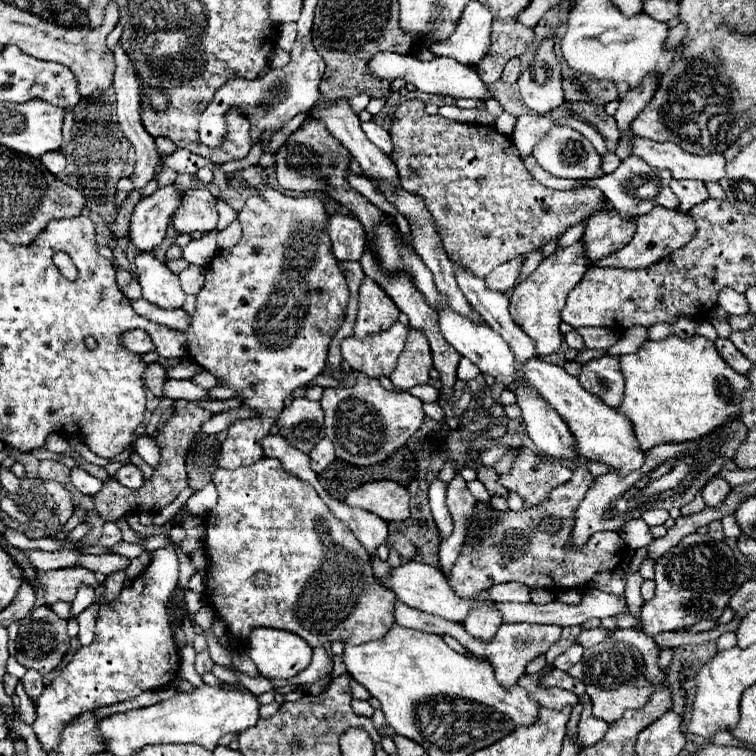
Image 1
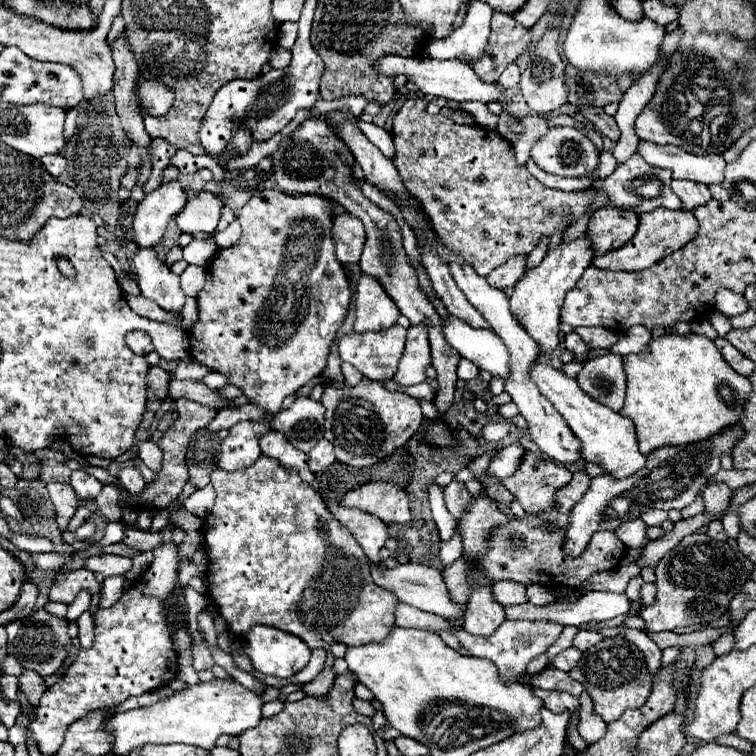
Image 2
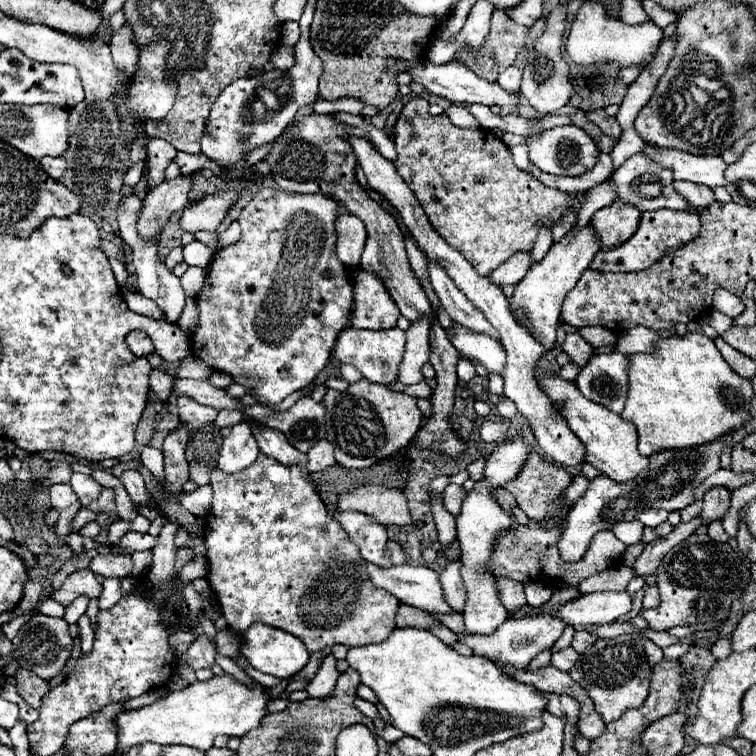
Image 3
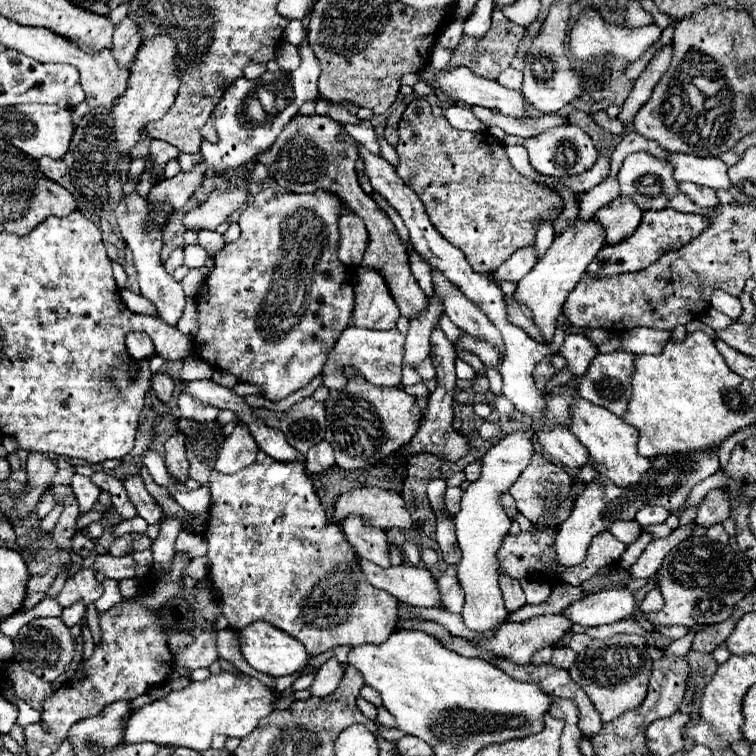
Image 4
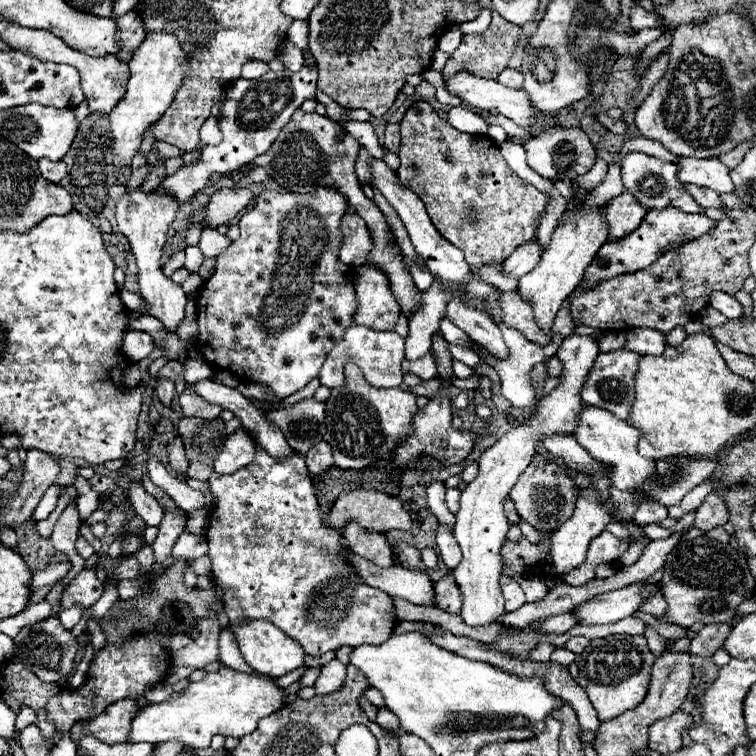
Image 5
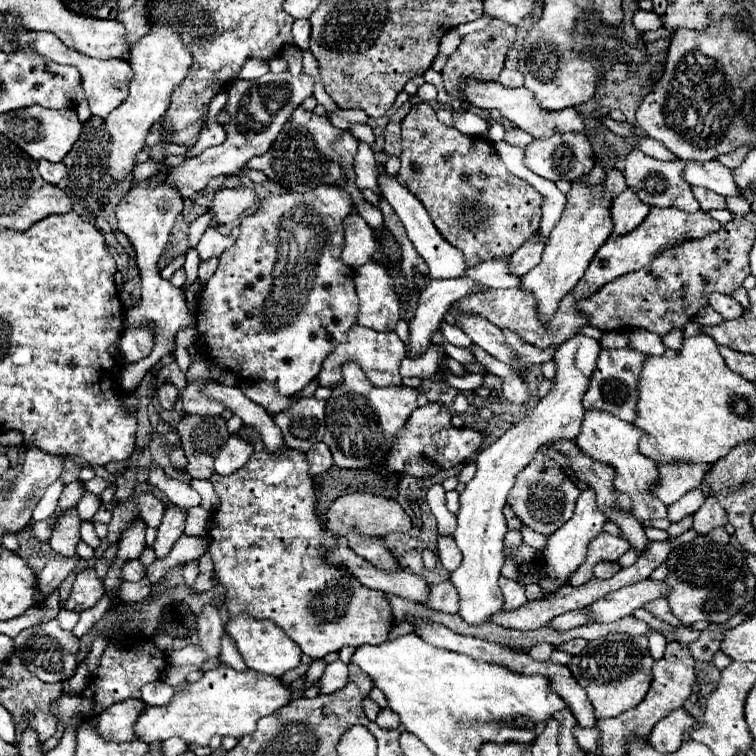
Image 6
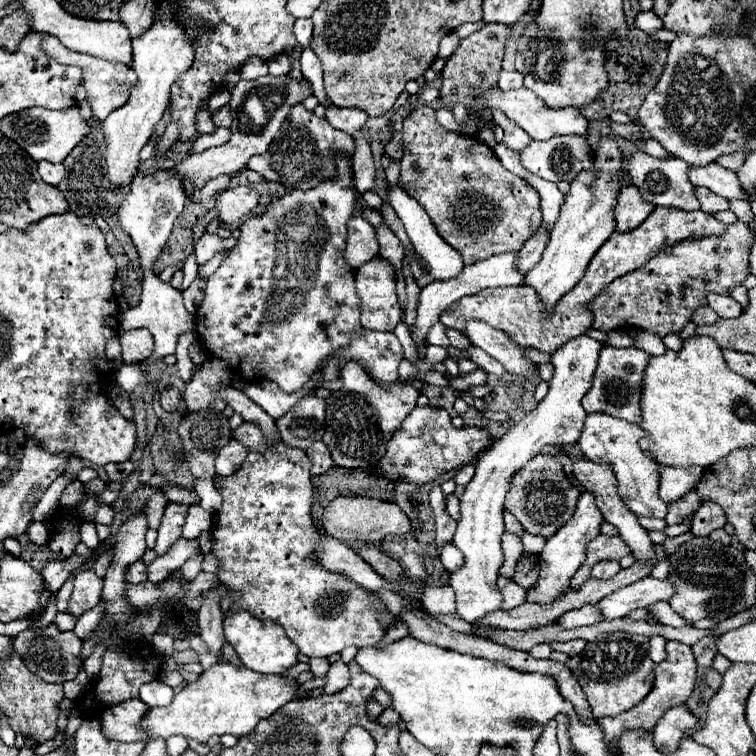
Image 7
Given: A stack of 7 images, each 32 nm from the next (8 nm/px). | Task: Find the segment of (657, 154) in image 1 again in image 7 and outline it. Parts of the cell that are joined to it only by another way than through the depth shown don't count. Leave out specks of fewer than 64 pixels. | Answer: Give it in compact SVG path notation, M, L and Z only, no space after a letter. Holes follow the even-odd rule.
M716 162L706 164L706 166L690 166L688 178L692 180L694 186L706 186L722 198L744 198L746 196L736 174L728 168L722 168Z

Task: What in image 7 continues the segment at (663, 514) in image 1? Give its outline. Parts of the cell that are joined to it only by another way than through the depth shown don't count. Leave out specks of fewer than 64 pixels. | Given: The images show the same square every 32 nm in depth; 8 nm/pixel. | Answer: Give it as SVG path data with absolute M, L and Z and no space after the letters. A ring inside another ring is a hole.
M602 412L588 414L584 420L584 428L578 440L578 446L582 448L584 456L588 456L594 462L610 464L614 468L614 476L618 480L618 492L628 502L628 508L636 516L648 516L648 518L666 518L666 504L658 498L658 464L652 460L652 456L644 454L638 446L638 440L644 438L646 432L636 426L628 424L624 420L618 420L614 416L606 416Z

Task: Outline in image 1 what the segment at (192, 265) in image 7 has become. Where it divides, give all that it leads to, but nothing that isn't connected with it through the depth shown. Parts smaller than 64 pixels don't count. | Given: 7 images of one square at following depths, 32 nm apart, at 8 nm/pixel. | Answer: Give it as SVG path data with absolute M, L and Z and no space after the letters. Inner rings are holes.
M212 230L208 234L204 234L200 240L192 240L186 248L184 248L184 258L190 262L190 264L196 264L196 266L208 266L212 256L218 252L218 246L216 246L216 234L218 230Z

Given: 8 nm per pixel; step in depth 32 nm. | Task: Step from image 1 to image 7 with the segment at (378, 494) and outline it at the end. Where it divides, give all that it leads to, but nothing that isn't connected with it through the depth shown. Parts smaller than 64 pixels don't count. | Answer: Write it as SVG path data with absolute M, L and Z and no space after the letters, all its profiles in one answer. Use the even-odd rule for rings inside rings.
M340 496L340 498L334 498L324 510L322 528L332 538L346 540L348 546L354 544L354 540L374 544L384 540L384 536L388 534L410 532L410 520L396 502L386 502L378 498L368 498L368 496Z

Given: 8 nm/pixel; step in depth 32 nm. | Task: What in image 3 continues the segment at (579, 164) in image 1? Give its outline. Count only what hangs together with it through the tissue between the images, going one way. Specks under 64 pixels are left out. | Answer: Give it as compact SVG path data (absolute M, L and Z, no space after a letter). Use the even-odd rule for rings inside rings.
M560 126L546 130L542 136L532 138L530 142L530 160L548 174L554 176L582 176L584 172L592 170L598 162L598 148L592 138L578 126Z

